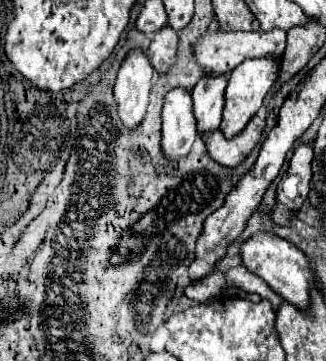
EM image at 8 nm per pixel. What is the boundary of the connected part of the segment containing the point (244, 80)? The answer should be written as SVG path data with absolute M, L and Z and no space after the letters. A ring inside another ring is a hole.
M270 56L252 58L252 60L242 62L238 68L234 68L230 72L230 80L228 80L228 88L226 88L224 118L220 124L220 130L224 132L226 138L240 134L240 130L248 124L248 120L258 112L264 98L276 88L278 76L280 76L280 64L282 64L282 56L278 56L278 58L270 58Z

